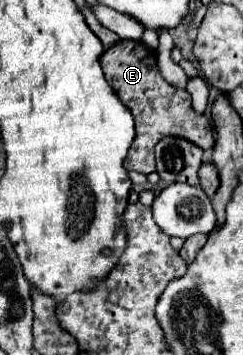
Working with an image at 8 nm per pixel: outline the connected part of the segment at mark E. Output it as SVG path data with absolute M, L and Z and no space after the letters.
M119 40L111 48L107 48L101 58L101 68L105 72L107 82L119 96L119 100L131 110L135 118L135 142L125 158L125 168L135 170L141 174L151 174L155 172L155 156L153 148L161 138L167 136L177 136L185 138L191 144L199 146L201 150L213 148L213 130L211 124L205 116L195 114L191 108L191 96L187 90L175 88L169 82L163 80L157 68L157 58L155 52L143 46L141 42L129 42L129 40Z

